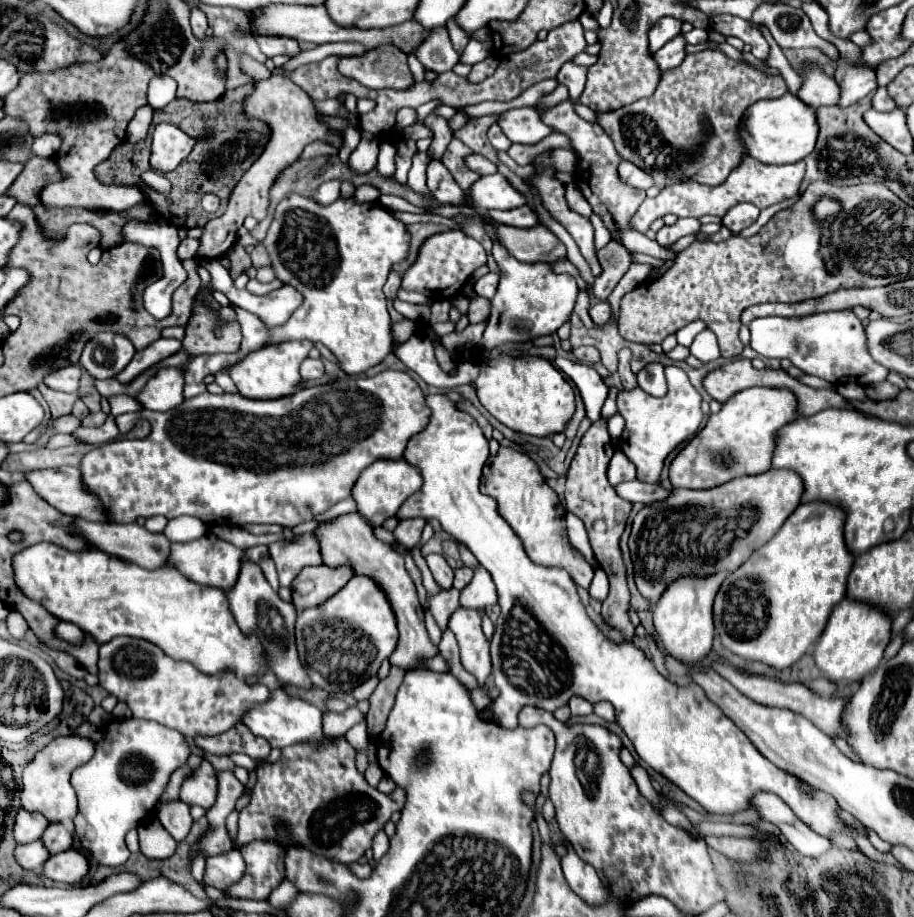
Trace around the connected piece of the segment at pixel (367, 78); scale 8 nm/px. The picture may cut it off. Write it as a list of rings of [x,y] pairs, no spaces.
[[[381,47],[377,51],[365,53],[361,57],[341,57],[339,59],[339,71],[355,81],[359,81],[361,85],[365,85],[367,89],[409,89],[409,85],[415,83],[409,67],[407,67],[407,55],[401,53],[397,47]]]

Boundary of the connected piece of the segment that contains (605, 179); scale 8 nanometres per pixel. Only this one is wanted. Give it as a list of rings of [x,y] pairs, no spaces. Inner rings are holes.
[[[563,101],[553,109],[547,109],[545,113],[541,113],[541,121],[551,127],[557,133],[563,133],[569,137],[571,147],[577,155],[577,169],[573,173],[573,181],[575,185],[581,189],[583,197],[587,199],[587,203],[591,205],[593,213],[601,217],[601,221],[605,223],[605,227],[611,233],[611,239],[621,243],[621,231],[631,229],[631,217],[637,211],[637,207],[643,203],[645,199],[645,191],[643,189],[633,189],[631,185],[621,183],[619,173],[617,173],[617,165],[623,161],[621,155],[615,151],[613,141],[607,137],[607,133],[597,125],[597,123],[589,123],[585,119],[581,119],[575,111],[573,111],[573,101]]]

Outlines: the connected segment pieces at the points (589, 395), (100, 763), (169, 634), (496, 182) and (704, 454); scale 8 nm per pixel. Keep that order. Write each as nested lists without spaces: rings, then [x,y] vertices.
[[[553,357],[549,361],[557,369],[561,369],[575,383],[575,387],[579,389],[579,393],[583,397],[583,403],[585,403],[585,409],[587,409],[587,417],[591,421],[599,421],[601,419],[601,407],[603,407],[603,403],[607,399],[607,393],[609,393],[607,385],[599,377],[599,373],[589,365],[573,363],[573,361],[563,359],[563,357]]]
[[[113,719],[105,727],[105,739],[97,743],[93,759],[77,767],[71,777],[71,783],[79,799],[79,813],[75,815],[75,833],[81,837],[81,843],[85,845],[85,849],[89,849],[101,865],[117,867],[129,859],[129,849],[125,845],[127,831],[135,829],[141,823],[141,819],[155,809],[155,805],[159,803],[169,783],[171,773],[179,769],[181,765],[185,765],[189,755],[191,755],[191,749],[185,737],[179,731],[167,729],[155,721]]]
[[[37,543],[13,555],[13,573],[15,585],[25,597],[41,603],[59,621],[77,625],[99,645],[121,635],[145,639],[169,657],[189,661],[207,675],[231,669],[239,679],[259,677],[271,691],[281,687],[265,669],[257,635],[245,637],[237,627],[227,597],[219,589],[187,581],[173,569],[149,571],[97,549],[69,551],[53,543]]]
[[[501,173],[481,177],[467,193],[469,207],[483,209],[513,209],[525,205],[525,201],[525,195],[513,189],[513,185],[509,185]]]
[[[749,387],[735,393],[673,459],[669,467],[673,487],[711,489],[735,477],[769,471],[779,429],[797,417],[797,397],[785,387]]]

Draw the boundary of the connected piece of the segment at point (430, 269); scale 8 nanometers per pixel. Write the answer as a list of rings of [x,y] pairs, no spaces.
[[[443,231],[427,237],[419,249],[415,263],[405,271],[401,287],[407,291],[425,293],[429,299],[447,299],[453,293],[461,291],[463,283],[471,277],[471,273],[487,263],[485,249],[479,241],[465,235],[463,231]]]

